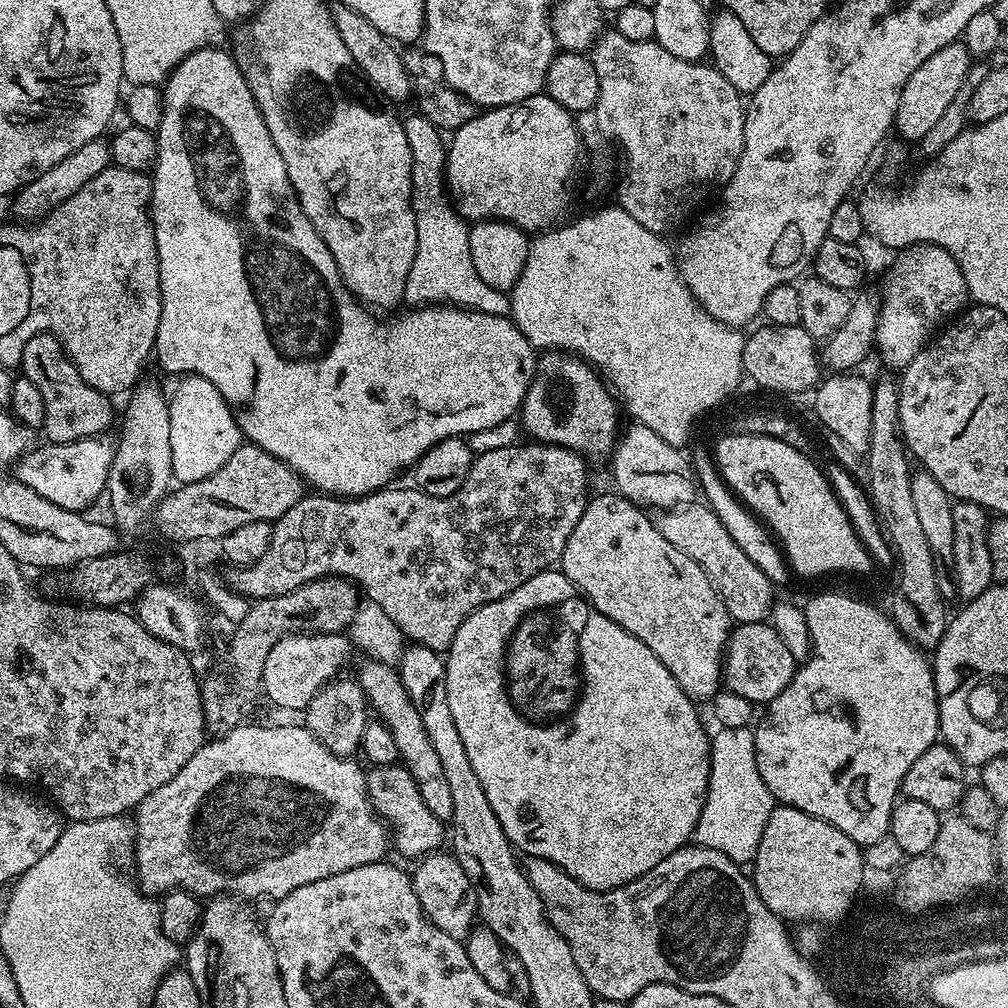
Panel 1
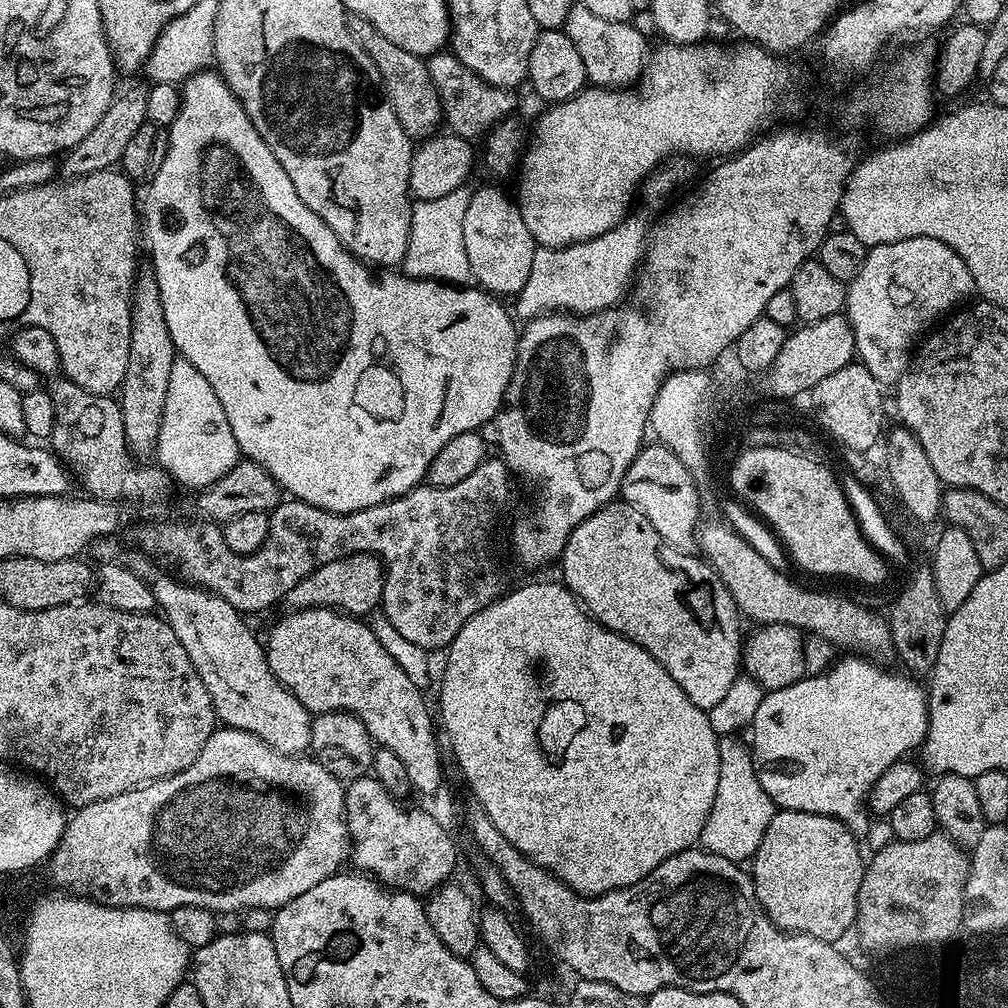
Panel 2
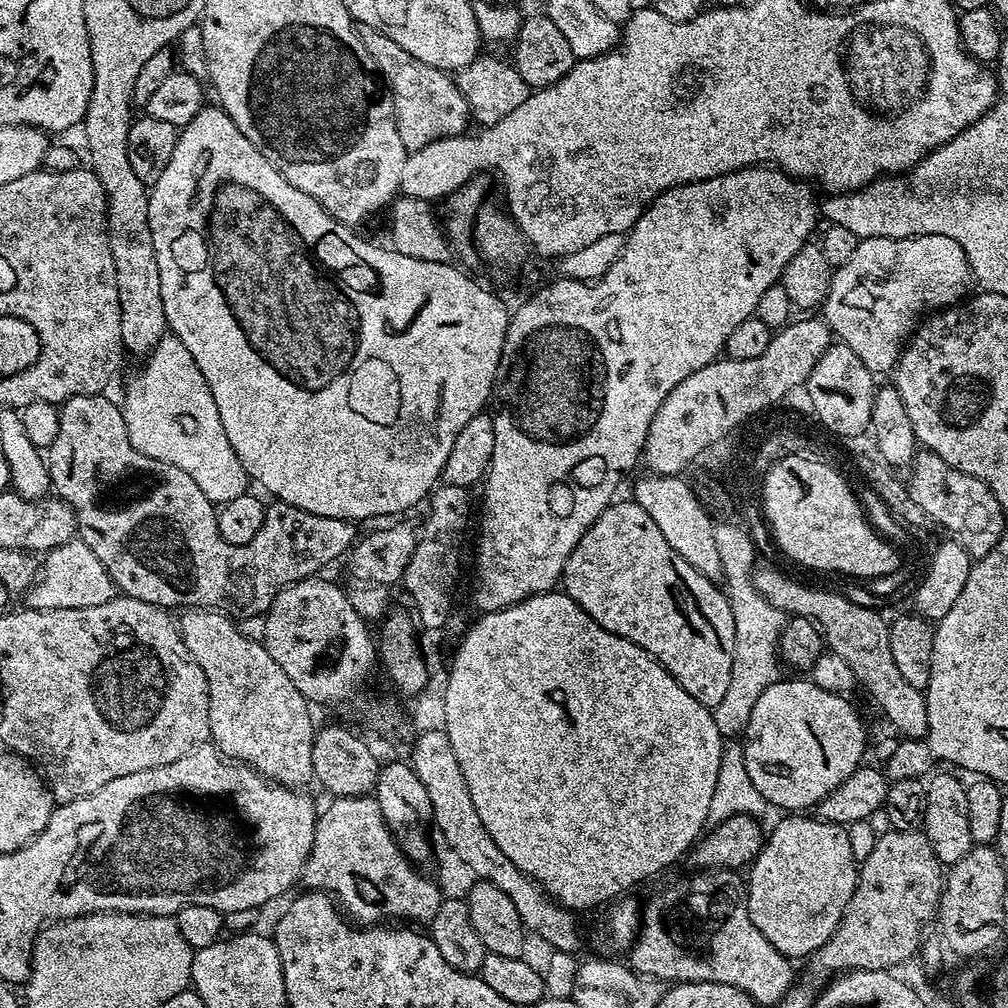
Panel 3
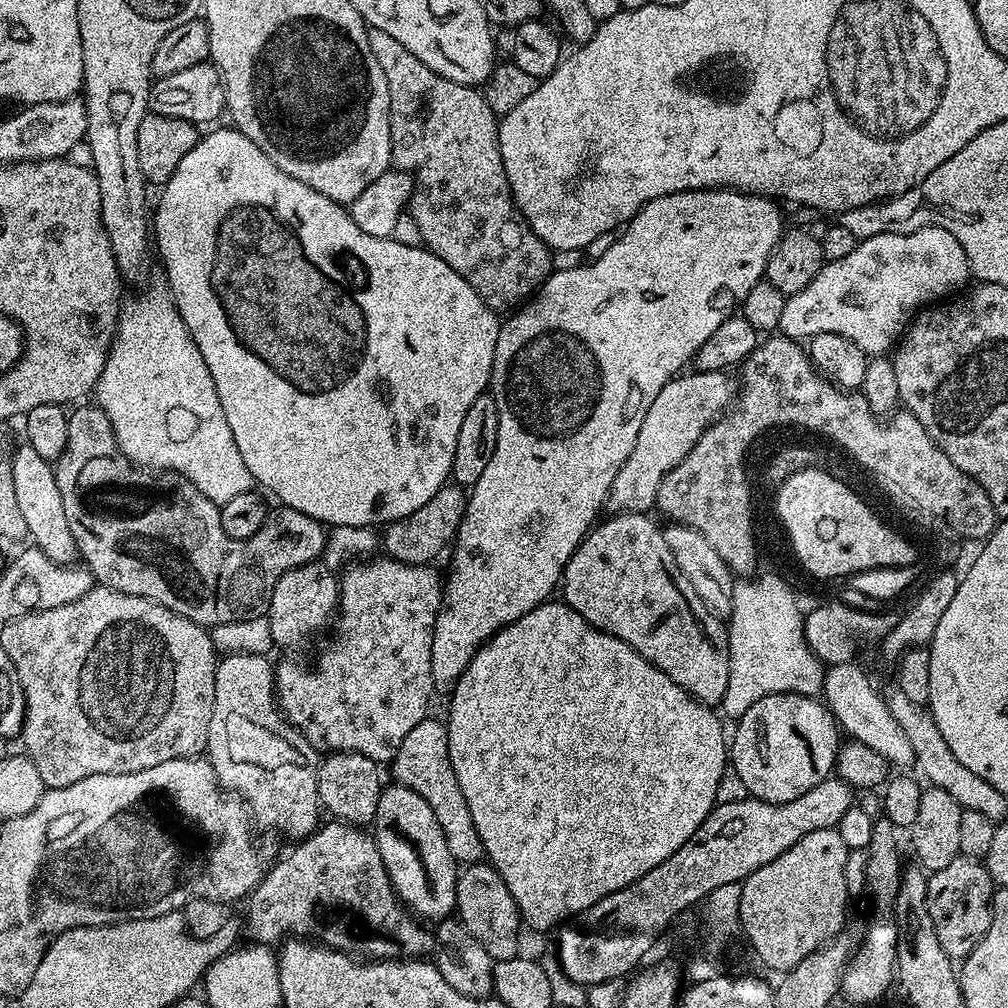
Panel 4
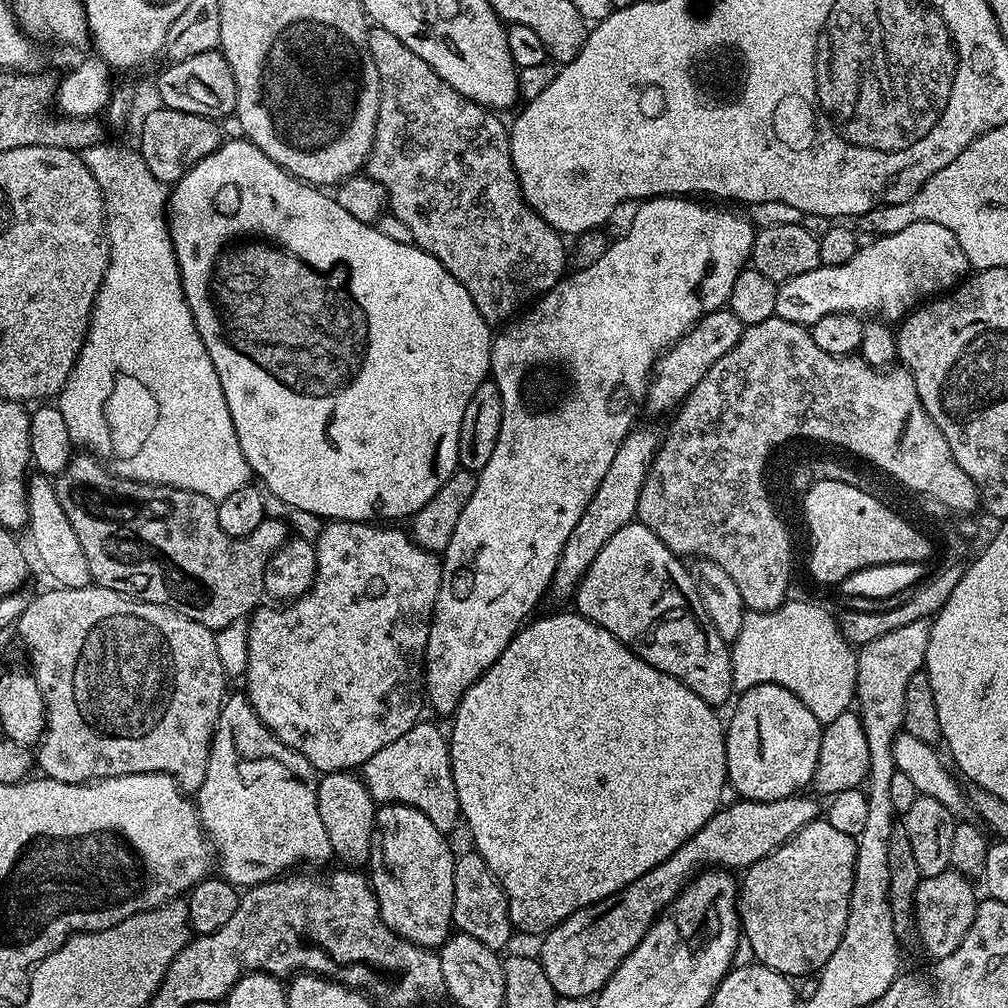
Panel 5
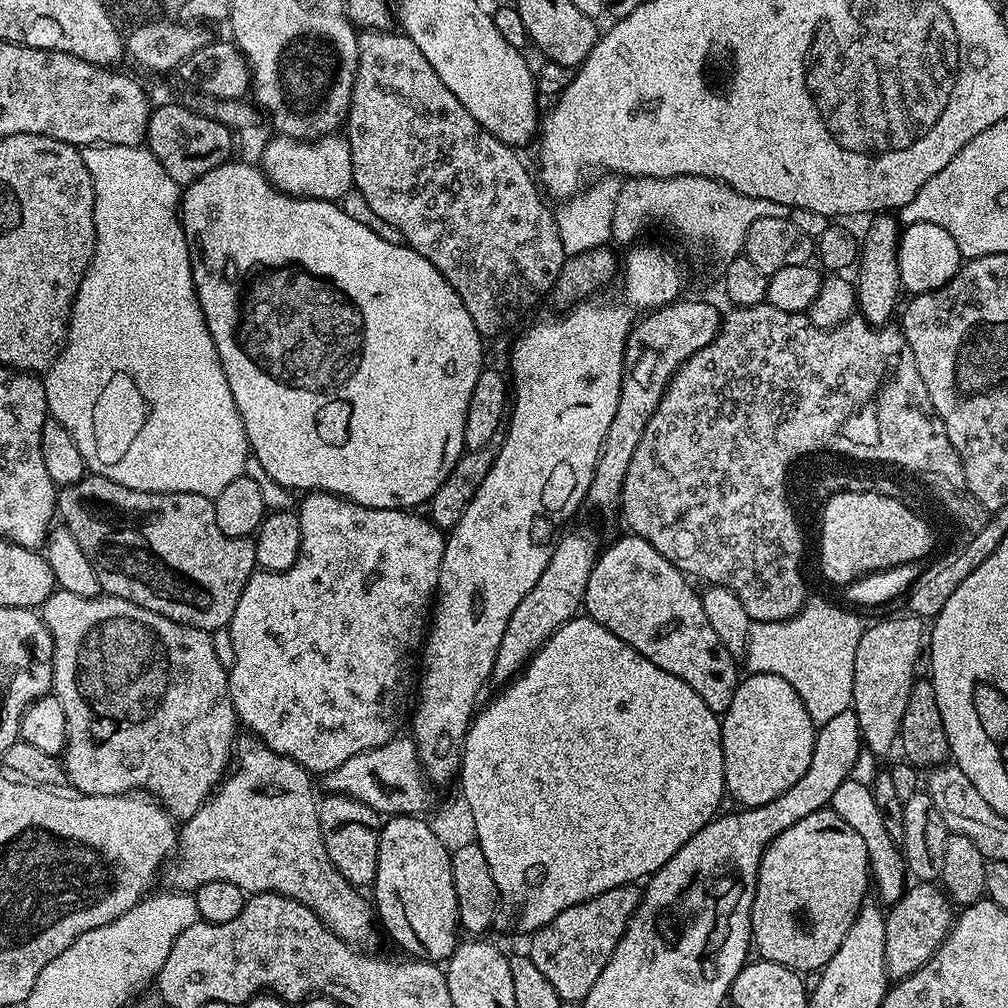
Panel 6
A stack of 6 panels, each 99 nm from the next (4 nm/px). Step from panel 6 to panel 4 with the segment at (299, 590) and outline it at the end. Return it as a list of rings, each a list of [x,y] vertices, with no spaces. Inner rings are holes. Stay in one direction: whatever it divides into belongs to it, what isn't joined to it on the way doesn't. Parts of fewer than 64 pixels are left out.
[[[383,558],[370,562],[352,562],[343,569],[339,577],[340,602],[338,605],[339,616],[335,621],[334,628],[337,628],[336,637],[332,644],[324,648],[324,653],[316,660],[313,668],[307,668],[304,664],[299,664],[296,660],[284,660],[277,663],[274,668],[276,678],[276,703],[280,705],[286,719],[293,724],[296,729],[310,742],[310,746],[316,749],[317,753],[327,754],[330,752],[357,752],[366,758],[370,758],[374,763],[381,766],[391,765],[392,760],[398,754],[398,746],[402,746],[402,738],[418,726],[418,722],[429,719],[428,707],[432,704],[432,692],[434,685],[432,682],[432,671],[430,670],[430,650],[434,642],[434,626],[436,616],[440,613],[442,603],[442,576],[435,572],[435,567],[426,564],[407,564],[401,560]]]

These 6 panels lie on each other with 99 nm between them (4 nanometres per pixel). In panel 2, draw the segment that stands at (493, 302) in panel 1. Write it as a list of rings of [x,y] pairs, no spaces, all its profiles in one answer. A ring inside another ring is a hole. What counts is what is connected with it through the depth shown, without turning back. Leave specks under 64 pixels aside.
[[[461,190],[442,194],[442,198],[416,200],[410,214],[410,236],[402,261],[405,276],[416,280],[442,280],[446,284],[468,286],[473,283],[469,259],[466,258],[463,223],[472,192]]]

